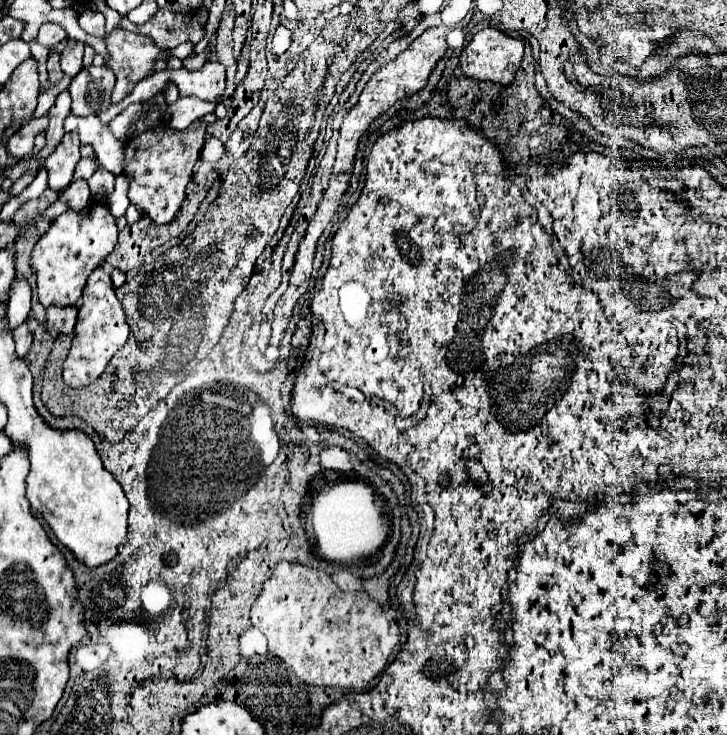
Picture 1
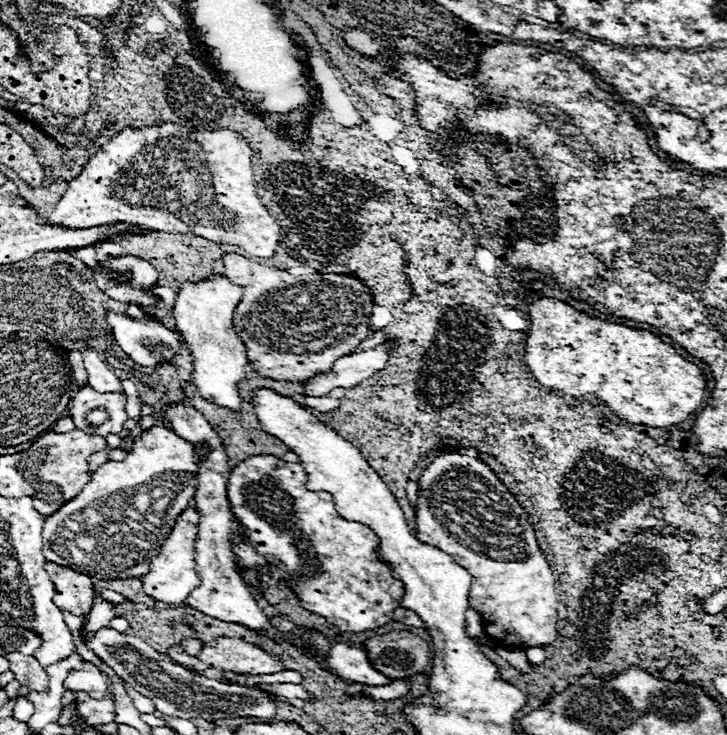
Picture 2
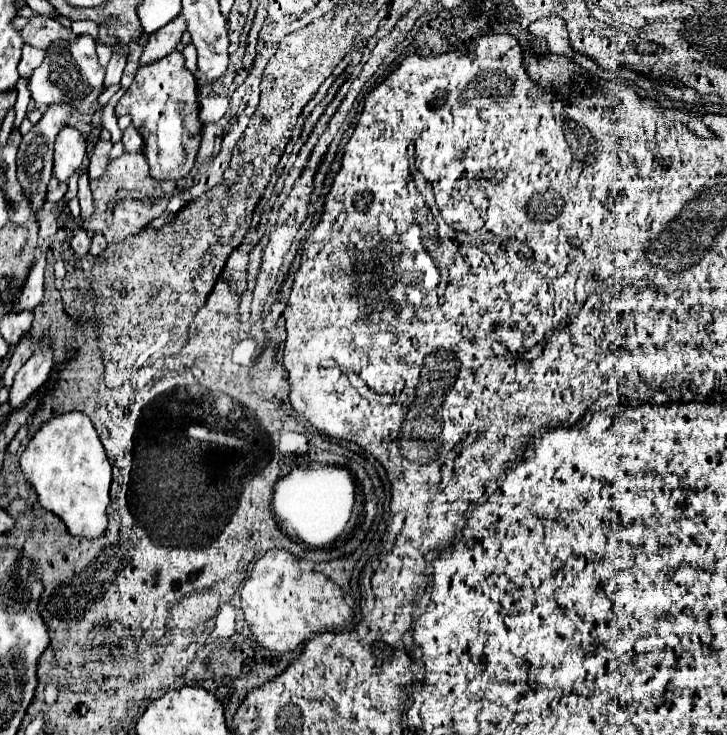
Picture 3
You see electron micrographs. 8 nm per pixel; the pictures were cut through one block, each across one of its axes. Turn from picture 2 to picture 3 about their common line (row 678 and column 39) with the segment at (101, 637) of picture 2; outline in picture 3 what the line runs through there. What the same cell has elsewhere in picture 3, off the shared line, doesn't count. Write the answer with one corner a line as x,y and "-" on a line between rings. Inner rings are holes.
52,104
48,106
46,114
42,116
42,120
38,124
32,126
32,130
28,134
24,134
22,144
18,148
18,158
16,158
16,166
18,166
18,182
24,188
24,194
28,194
30,202
32,202
32,212
38,216
40,208
46,202
46,188
48,182
52,178
52,150
54,150
54,138
56,134
62,130
62,126
68,124
68,118
72,114
72,106
70,104

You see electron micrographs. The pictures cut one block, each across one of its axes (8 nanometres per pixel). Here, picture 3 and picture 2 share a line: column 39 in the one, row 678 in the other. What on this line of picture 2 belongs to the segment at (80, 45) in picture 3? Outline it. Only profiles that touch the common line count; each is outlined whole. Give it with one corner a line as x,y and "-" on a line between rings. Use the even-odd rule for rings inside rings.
84,662
84,668
78,672
70,672
66,678
66,688
70,690
84,690
88,696
102,696
108,690
106,676
94,668
90,662

